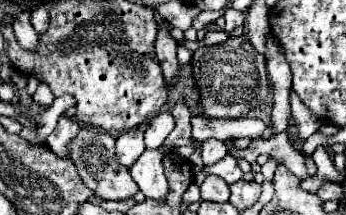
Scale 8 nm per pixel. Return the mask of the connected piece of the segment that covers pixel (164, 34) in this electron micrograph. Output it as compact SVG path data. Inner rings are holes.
M163 21L159 25L159 33L157 33L157 41L155 41L155 55L161 61L161 69L163 69L163 77L167 85L173 85L173 79L179 73L179 63L177 63L177 41L171 37L171 23Z

